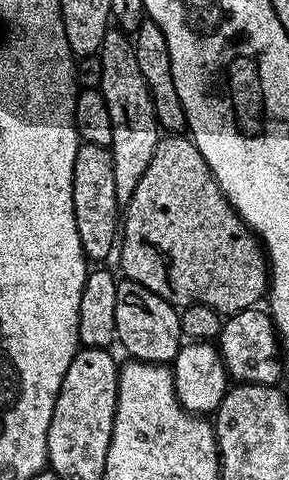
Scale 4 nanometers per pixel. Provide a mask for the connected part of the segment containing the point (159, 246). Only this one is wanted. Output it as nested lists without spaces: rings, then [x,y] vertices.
[[[166,135],[161,138],[152,155],[152,163],[148,163],[148,171],[140,175],[140,183],[136,183],[136,191],[130,196],[130,200],[124,205],[124,220],[120,225],[120,253],[122,249],[122,269],[125,280],[140,283],[140,287],[148,287],[148,291],[156,291],[160,299],[167,301],[175,307],[187,305],[207,305],[216,310],[217,313],[229,315],[238,313],[242,309],[253,309],[259,304],[258,300],[265,298],[268,293],[268,258],[263,250],[261,241],[240,219],[228,199],[220,191],[216,179],[210,174],[208,163],[204,155],[200,155],[198,148],[194,146],[193,140],[186,135]]]

